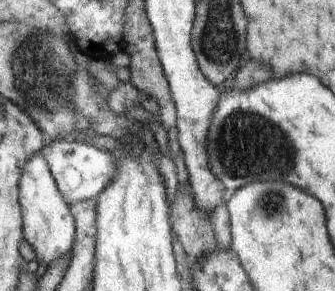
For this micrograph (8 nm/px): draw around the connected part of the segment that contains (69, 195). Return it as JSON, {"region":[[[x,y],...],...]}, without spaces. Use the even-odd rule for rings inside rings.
{"region":[[[73,138],[53,139],[43,149],[45,161],[56,181],[61,195],[68,203],[75,203],[81,199],[92,199],[107,187],[115,175],[116,157],[113,153],[100,150],[84,142],[77,142]]]}

